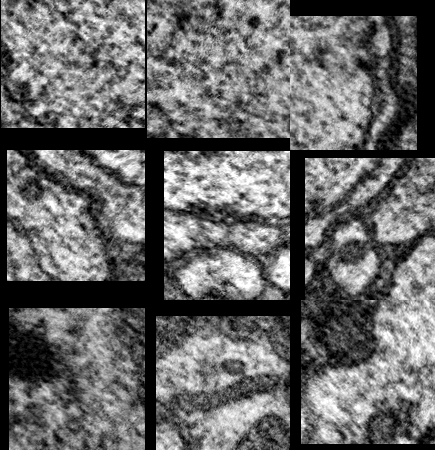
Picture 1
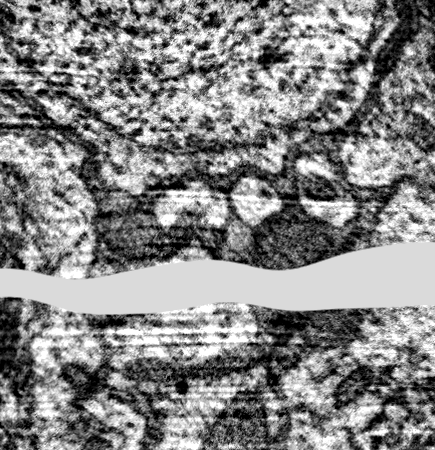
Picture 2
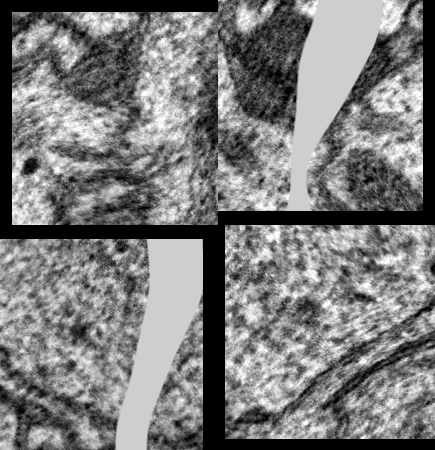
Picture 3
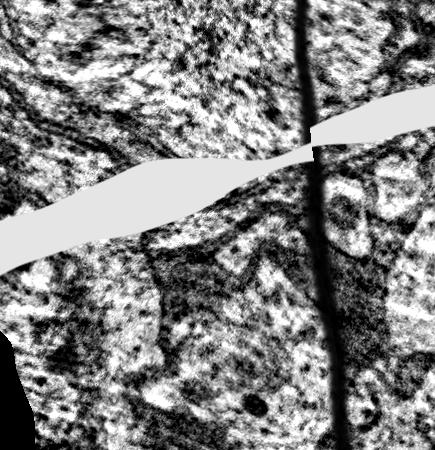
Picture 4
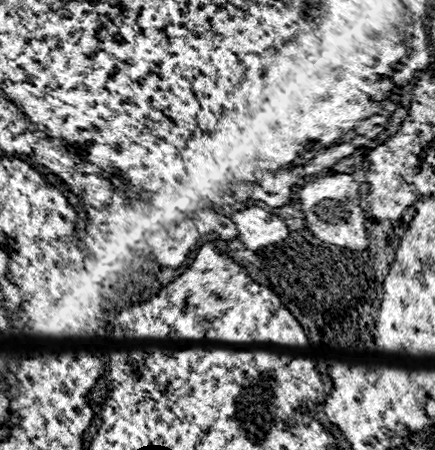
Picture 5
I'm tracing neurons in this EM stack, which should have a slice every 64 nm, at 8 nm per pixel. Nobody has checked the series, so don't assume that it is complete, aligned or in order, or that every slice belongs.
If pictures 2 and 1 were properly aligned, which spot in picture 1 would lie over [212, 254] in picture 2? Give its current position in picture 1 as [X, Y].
[231, 326]

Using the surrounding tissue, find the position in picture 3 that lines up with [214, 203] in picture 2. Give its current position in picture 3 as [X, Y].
[21, 48]

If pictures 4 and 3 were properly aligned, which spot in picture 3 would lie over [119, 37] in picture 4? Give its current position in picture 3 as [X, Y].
[368, 276]

